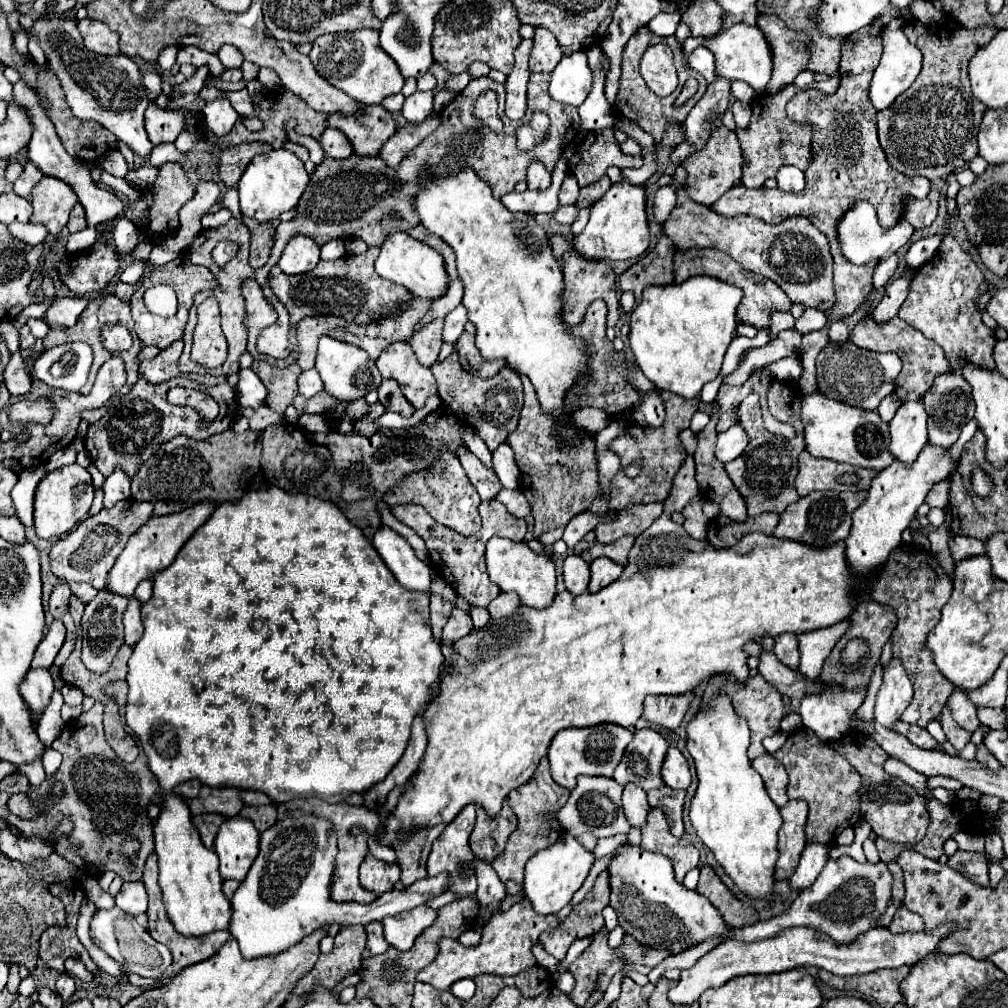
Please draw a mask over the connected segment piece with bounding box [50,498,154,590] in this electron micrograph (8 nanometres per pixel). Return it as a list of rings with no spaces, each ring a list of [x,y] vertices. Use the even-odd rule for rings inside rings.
[[[134,498],[122,500],[112,508],[102,508],[98,514],[86,518],[76,530],[72,530],[66,538],[60,538],[50,552],[52,572],[66,582],[88,582],[96,590],[104,588],[106,574],[114,566],[116,558],[124,550],[128,538],[144,526],[152,516],[152,502],[138,502]]]

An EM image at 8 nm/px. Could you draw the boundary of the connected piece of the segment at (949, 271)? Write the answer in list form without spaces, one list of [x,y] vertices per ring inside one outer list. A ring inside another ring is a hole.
[[[948,234],[942,240],[940,250],[936,252],[934,262],[920,266],[912,272],[912,282],[908,290],[908,298],[900,306],[898,316],[906,320],[910,326],[926,334],[926,338],[938,342],[944,348],[946,358],[950,360],[952,368],[958,368],[958,356],[964,356],[968,362],[982,366],[982,368],[994,368],[994,344],[996,336],[994,330],[990,330],[974,306],[974,298],[978,296],[978,288],[984,280],[982,270],[972,260],[972,256],[962,250],[960,242]]]

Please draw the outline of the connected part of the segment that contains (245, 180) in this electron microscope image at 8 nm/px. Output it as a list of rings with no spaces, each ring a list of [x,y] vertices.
[[[270,150],[260,156],[254,156],[254,160],[246,166],[238,190],[240,190],[240,212],[248,218],[256,218],[258,222],[268,222],[278,218],[282,212],[288,212],[296,208],[302,192],[308,186],[308,172],[304,168],[304,162],[290,150]]]

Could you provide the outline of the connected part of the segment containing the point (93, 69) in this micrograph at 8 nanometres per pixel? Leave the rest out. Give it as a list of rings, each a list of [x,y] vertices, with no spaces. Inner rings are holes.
[[[38,18],[34,20],[34,26],[26,28],[24,32],[28,34],[28,38],[38,38],[40,48],[46,54],[48,66],[60,80],[72,114],[82,120],[100,122],[118,140],[126,142],[136,154],[148,156],[152,144],[148,142],[148,134],[144,130],[144,112],[154,100],[144,88],[138,64],[124,54],[102,56],[86,50],[76,24],[76,18]]]

